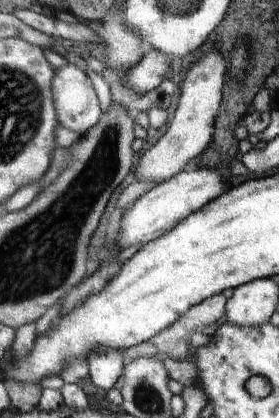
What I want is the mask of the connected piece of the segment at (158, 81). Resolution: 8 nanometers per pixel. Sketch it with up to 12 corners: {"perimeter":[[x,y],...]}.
{"perimeter":[[146,48],[124,84],[140,93],[161,86],[171,59]]}

